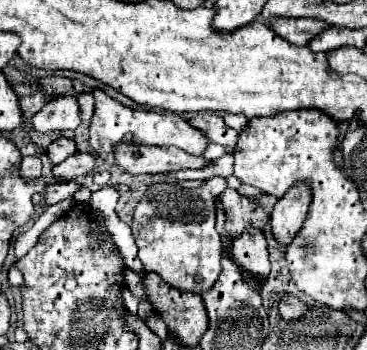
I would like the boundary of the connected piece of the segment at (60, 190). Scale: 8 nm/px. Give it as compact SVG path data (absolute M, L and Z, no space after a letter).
M77 181L51 183L51 185L47 185L47 189L45 189L45 201L47 201L47 205L59 203L59 201L63 201L63 199L71 199L73 193L77 191L77 187L79 187Z

